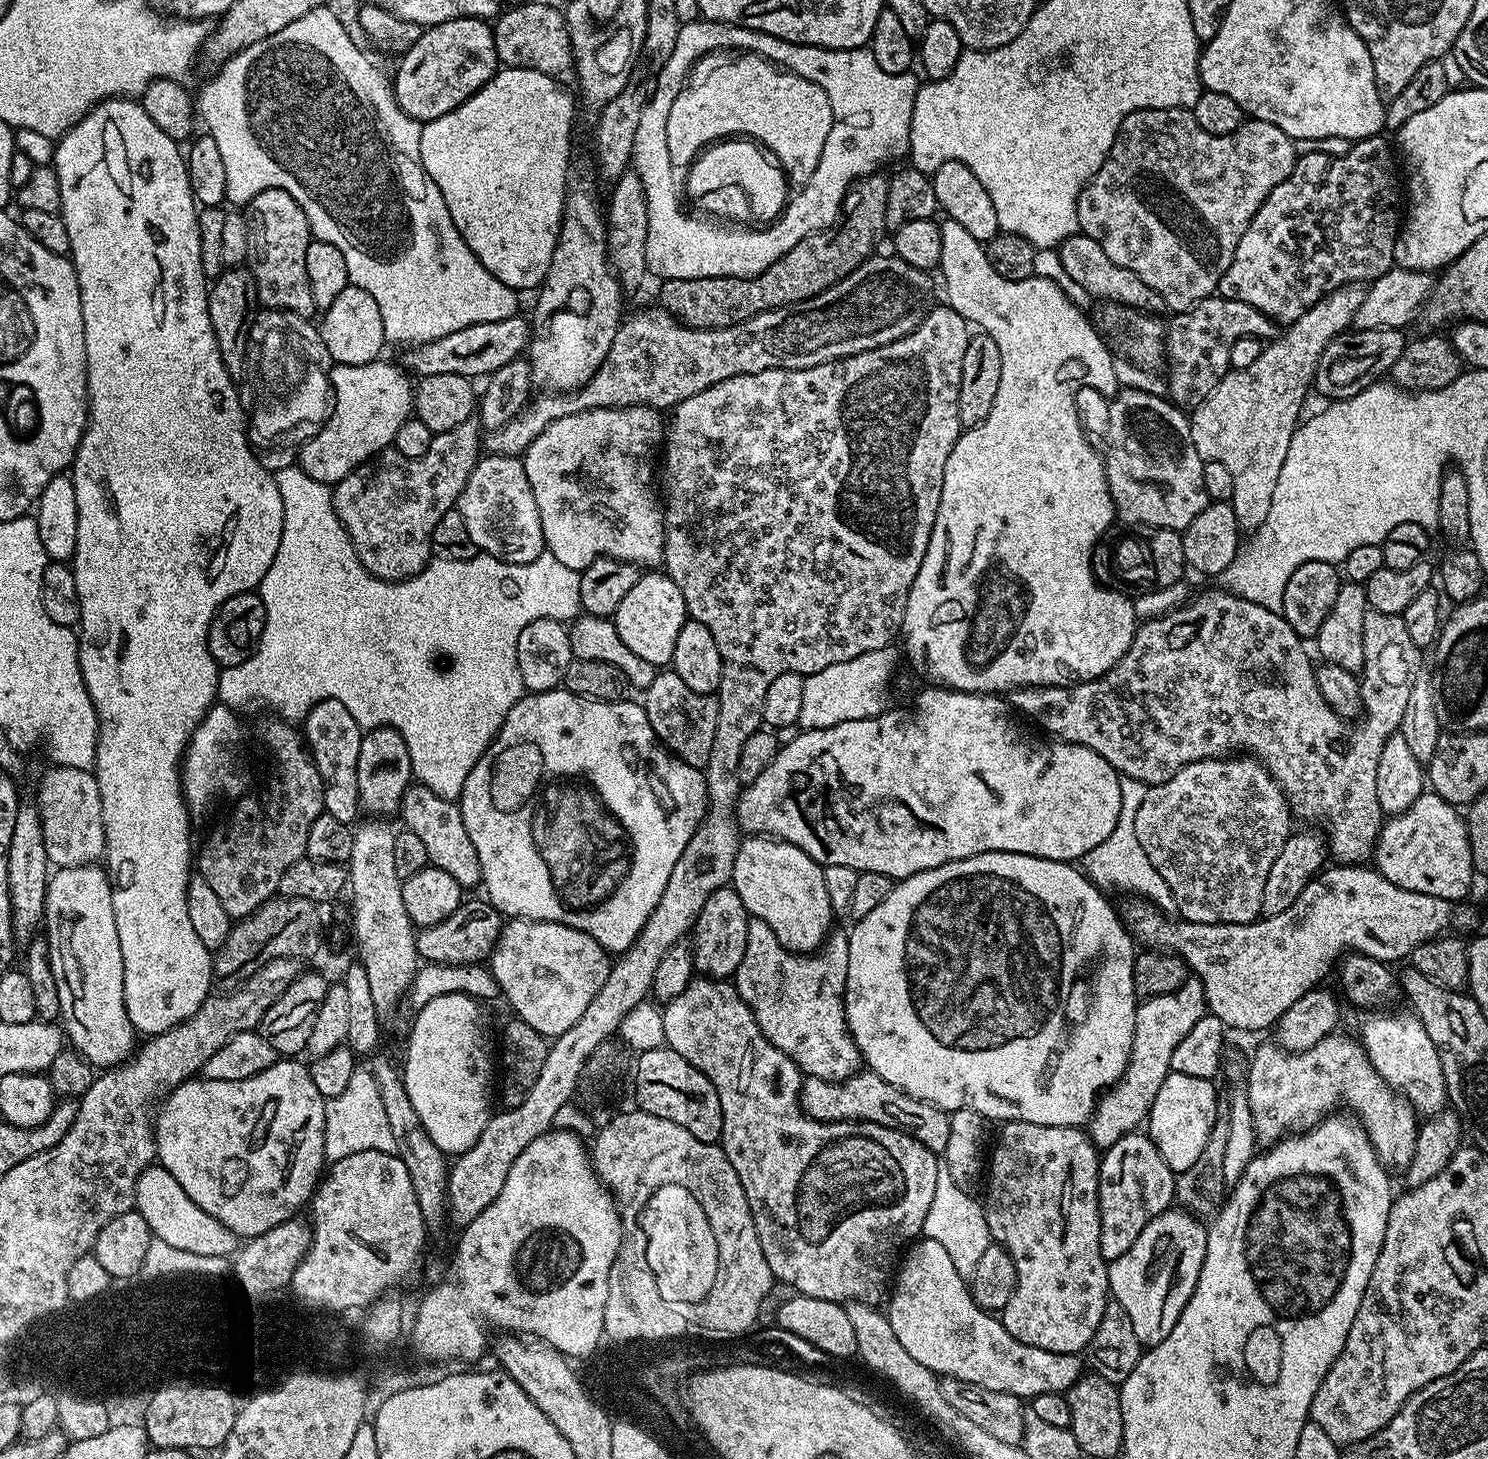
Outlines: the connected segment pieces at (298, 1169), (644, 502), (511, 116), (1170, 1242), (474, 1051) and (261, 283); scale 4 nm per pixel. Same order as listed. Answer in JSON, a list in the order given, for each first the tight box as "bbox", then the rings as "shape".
[{"bbox":[154,1058,326,1238],"shape":[[[280,1058],[276,1064],[260,1074],[254,1074],[250,1078],[242,1078],[238,1082],[222,1082],[221,1080],[206,1080],[203,1078],[193,1078],[184,1080],[176,1088],[172,1089],[167,1096],[163,1097],[158,1111],[154,1116],[154,1131],[156,1133],[156,1160],[159,1167],[170,1170],[174,1174],[174,1179],[186,1194],[190,1194],[192,1201],[210,1218],[214,1218],[222,1226],[226,1226],[238,1238],[251,1238],[258,1234],[266,1234],[266,1230],[274,1230],[282,1222],[293,1219],[300,1207],[307,1205],[311,1201],[312,1194],[316,1190],[317,1184],[322,1179],[322,1173],[326,1168],[324,1158],[324,1123],[326,1114],[324,1096],[318,1094],[318,1089],[314,1087],[314,1081],[310,1079],[307,1067],[299,1064],[296,1058]]]},{"bbox":[522,405,666,573],"shape":[[[644,405],[630,406],[629,408],[595,408],[594,410],[586,410],[578,414],[570,414],[566,418],[558,418],[558,422],[554,422],[550,426],[546,426],[546,430],[542,430],[542,434],[538,434],[538,438],[534,438],[534,442],[530,442],[530,446],[522,454],[524,469],[526,470],[526,478],[530,482],[530,490],[534,492],[534,502],[538,502],[538,514],[542,522],[542,534],[544,535],[544,547],[547,552],[554,554],[554,558],[558,558],[558,562],[563,562],[565,566],[570,566],[570,570],[581,573],[590,566],[590,562],[594,562],[599,556],[609,556],[615,560],[625,560],[637,566],[656,566],[663,561],[664,558],[664,509],[662,507],[661,497],[658,495],[657,489],[654,487],[654,468],[652,472],[652,448],[659,449],[666,435],[666,424],[662,419],[661,413],[655,408],[646,408]]]},{"bbox":[420,67,576,290],"shape":[[[501,67],[486,86],[482,86],[462,106],[450,110],[450,114],[442,114],[442,118],[427,121],[420,130],[420,153],[422,166],[430,178],[434,178],[434,186],[442,190],[442,198],[446,198],[446,210],[450,210],[450,218],[454,218],[454,226],[462,234],[466,246],[506,286],[523,290],[523,288],[539,289],[550,270],[550,258],[554,258],[556,239],[560,233],[560,223],[564,217],[564,197],[568,184],[568,159],[572,156],[572,123],[576,120],[576,104],[572,96],[560,85],[555,76],[547,76],[538,70],[525,68]]]},{"bbox":[1109,1210,1207,1345],"shape":[[[1169,1210],[1158,1214],[1146,1225],[1142,1234],[1134,1238],[1134,1246],[1130,1246],[1122,1258],[1109,1263],[1111,1299],[1126,1310],[1126,1318],[1130,1318],[1130,1326],[1134,1326],[1140,1345],[1160,1344],[1166,1334],[1174,1330],[1186,1302],[1190,1302],[1194,1294],[1194,1286],[1198,1286],[1207,1241],[1207,1227],[1193,1213]]]},{"bbox":[402,992,494,1154],"shape":[[[461,992],[458,994],[442,994],[442,998],[434,998],[434,1002],[426,1002],[426,1006],[422,1006],[415,1013],[416,1021],[412,1024],[412,1033],[408,1036],[408,1053],[404,1056],[404,1064],[402,1063],[402,1079],[406,1088],[406,1094],[410,1096],[410,1103],[414,1106],[415,1113],[422,1120],[422,1126],[426,1130],[426,1134],[430,1136],[434,1146],[438,1146],[438,1150],[442,1150],[445,1154],[459,1154],[468,1152],[470,1146],[474,1146],[474,1142],[478,1142],[478,1134],[482,1134],[482,1130],[486,1130],[486,1122],[490,1115],[488,1109],[488,1099],[492,1096],[492,1060],[494,1064],[494,1040],[488,1037],[488,1028],[484,1025],[484,1016],[480,1013],[481,1005],[473,1000],[471,996],[464,996]]]},{"bbox":[243,188,315,317],"shape":[[[271,188],[254,194],[243,214],[248,222],[246,266],[252,272],[260,304],[265,309],[315,317],[314,294],[310,294],[310,278],[306,278],[306,246],[310,246],[314,237],[302,206],[286,190]]]}]

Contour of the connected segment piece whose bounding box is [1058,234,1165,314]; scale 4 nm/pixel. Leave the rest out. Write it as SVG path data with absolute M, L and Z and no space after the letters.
M1083 234L1071 236L1061 242L1058 251L1062 258L1063 275L1069 276L1086 295L1093 296L1096 302L1130 306L1134 310L1149 314L1160 314L1165 311L1162 294L1146 286L1146 282L1142 282L1142 278L1138 278L1134 270L1126 270L1126 266L1118 266L1118 262L1110 262L1106 250L1102 250L1102 246L1094 242L1094 238Z

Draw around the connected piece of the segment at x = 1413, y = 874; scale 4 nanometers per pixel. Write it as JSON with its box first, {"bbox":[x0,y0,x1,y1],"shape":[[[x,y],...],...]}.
{"bbox":[1374,794,1472,902],"shape":[[[1421,794],[1401,816],[1393,816],[1380,829],[1380,837],[1376,839],[1374,853],[1375,867],[1394,886],[1402,886],[1402,890],[1414,890],[1418,894],[1430,894],[1434,898],[1446,898],[1453,902],[1460,902],[1472,888],[1472,854],[1470,852],[1470,838],[1465,817],[1458,813],[1457,805],[1448,804],[1441,796],[1435,794]]]}

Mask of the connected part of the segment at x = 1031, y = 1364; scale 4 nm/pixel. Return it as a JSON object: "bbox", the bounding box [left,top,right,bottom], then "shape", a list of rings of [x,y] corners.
{"bbox":[886,1238,1081,1398],"shape":[[[920,1238],[903,1253],[887,1304],[886,1315],[898,1342],[937,1377],[1031,1398],[1055,1392],[1066,1394],[1081,1375],[1079,1355],[1026,1346],[1026,1342],[1018,1342],[1018,1338],[1006,1330],[1003,1319],[978,1307],[972,1298],[971,1287],[965,1277],[954,1270],[950,1254],[946,1254],[939,1242]]]}

